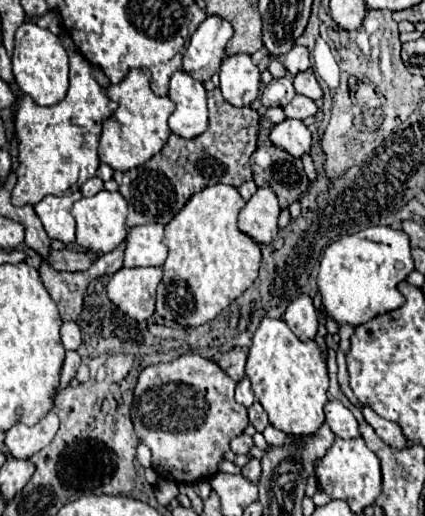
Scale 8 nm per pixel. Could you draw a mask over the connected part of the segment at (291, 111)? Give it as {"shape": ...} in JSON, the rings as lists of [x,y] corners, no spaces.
{"shape":[[[295,95],[293,101],[283,107],[283,111],[285,111],[285,115],[287,115],[289,119],[299,119],[299,121],[303,121],[305,117],[317,113],[317,105],[315,105],[315,101],[311,101],[309,97]]]}

